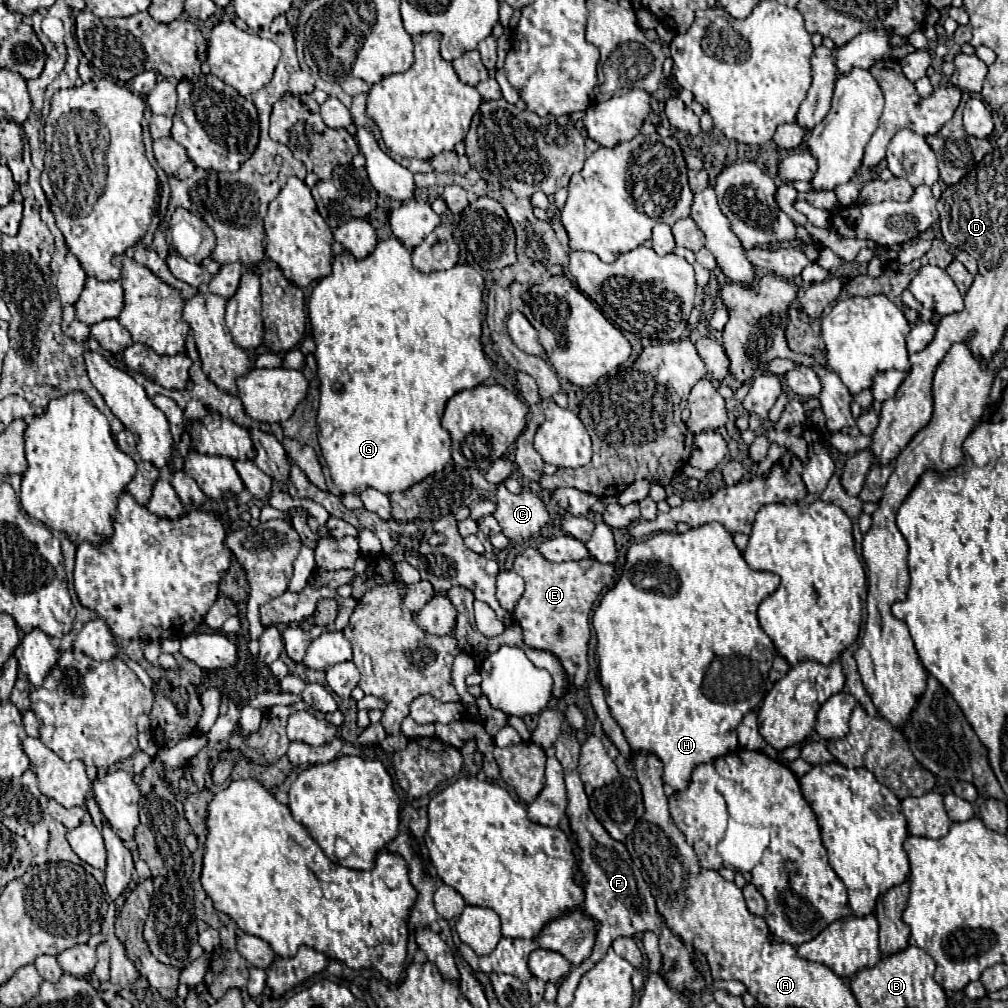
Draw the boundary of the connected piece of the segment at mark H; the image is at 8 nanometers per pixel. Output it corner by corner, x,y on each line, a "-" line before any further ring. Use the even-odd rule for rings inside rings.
712,522
712,524
704,524
700,528
692,528
684,534
656,532
650,538
632,544
626,552
626,562
624,562
624,568
622,568
622,576
618,578
618,582
610,590
604,592
598,608
594,610
592,626
594,626
596,636
598,636
596,652
598,652
600,682
602,682
604,694
606,694
608,708
612,710
612,716
620,724
620,728
622,728
622,732
624,732
624,736
626,736
632,750
636,750
636,752
638,750
648,750
648,752
656,754
662,760
662,764
664,764
662,778
674,790
684,790
688,786
688,778
690,778
694,766
704,764
704,762
712,762
712,760
716,760
716,758
720,758
720,756
724,756
724,754
738,748
736,728
738,728
740,720
744,718
746,712
756,710
762,704
766,692
770,690
768,672
772,668
772,658
776,656
776,650
774,650
772,640
766,636
766,632
758,624
756,608
768,594
772,594
776,590
778,584
780,584
778,574
752,570
746,564
742,552
732,542
732,534
722,524

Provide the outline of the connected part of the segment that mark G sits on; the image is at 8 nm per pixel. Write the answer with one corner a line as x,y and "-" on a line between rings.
396,238
378,242
374,252
370,252
366,258
356,258
348,250
334,256
332,274
326,276
324,280
320,280
316,284
316,288
312,290
312,296
308,300
308,316
310,316
310,324
312,324
312,336
316,342
314,356
318,362
318,378
320,378
318,424
326,426
326,422
328,422
328,426
330,426
330,430
322,430
322,440
318,440
318,442
322,448
322,456
330,468
330,476
342,494
348,494
348,492
358,494
364,488
376,488
384,494
402,492
402,490
410,488
412,484
424,480
428,474
442,470
446,464
450,464
450,434
440,426
444,406
456,392
462,392
466,388
476,388
490,376
490,364
486,362
482,342
480,342
482,316
484,316
482,292
484,292
484,278
472,266
456,264
454,268
444,270
444,272
424,274
414,268
412,254

